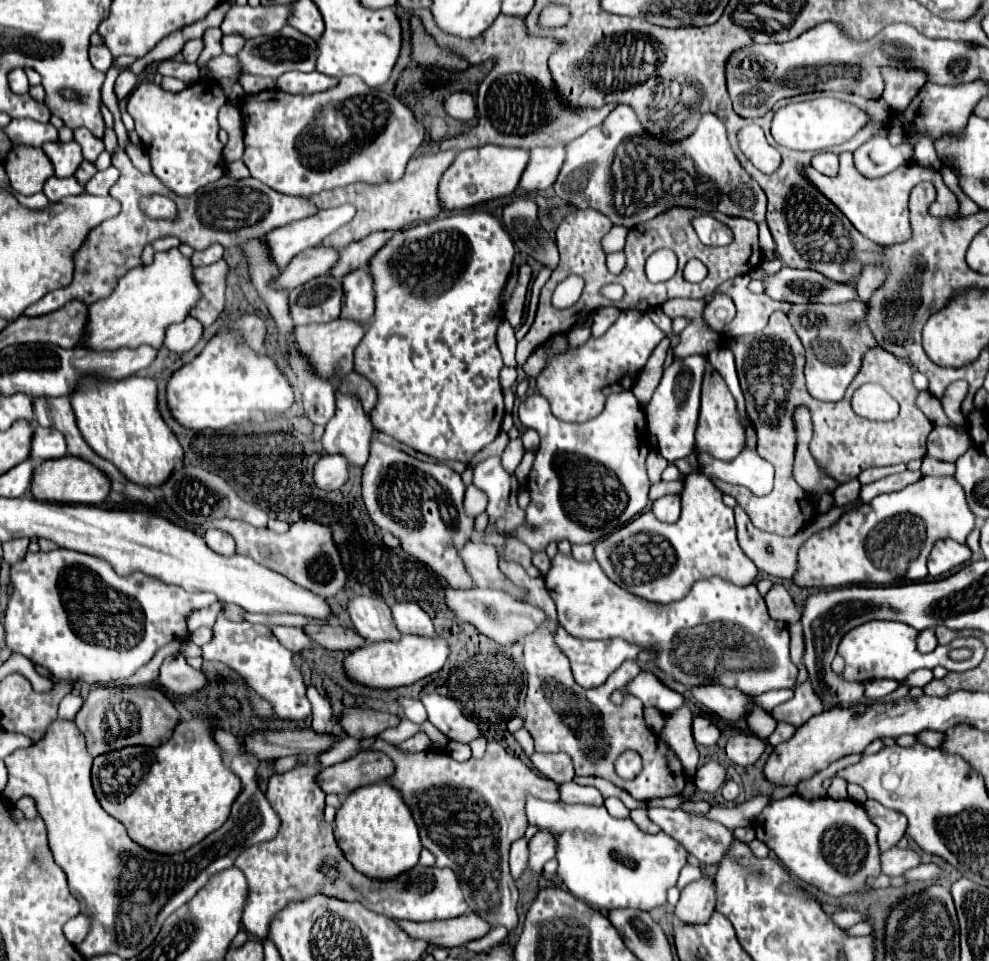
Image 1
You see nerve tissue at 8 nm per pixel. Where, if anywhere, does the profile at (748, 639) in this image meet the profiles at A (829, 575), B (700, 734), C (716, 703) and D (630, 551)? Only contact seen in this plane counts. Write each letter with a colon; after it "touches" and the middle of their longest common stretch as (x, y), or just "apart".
A: apart
B: apart
C: touches (724, 686)
D: touches (667, 602)

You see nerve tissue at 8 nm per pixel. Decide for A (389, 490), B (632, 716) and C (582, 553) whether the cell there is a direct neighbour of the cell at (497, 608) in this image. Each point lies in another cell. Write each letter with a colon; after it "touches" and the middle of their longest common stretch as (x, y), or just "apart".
A: touches (461, 589)
B: touches (544, 612)
C: apart

